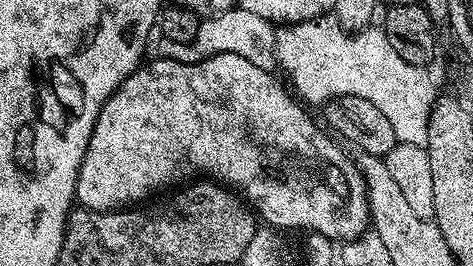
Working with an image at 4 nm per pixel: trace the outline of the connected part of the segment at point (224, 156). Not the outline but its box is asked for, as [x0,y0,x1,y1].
[74,54,371,240]

